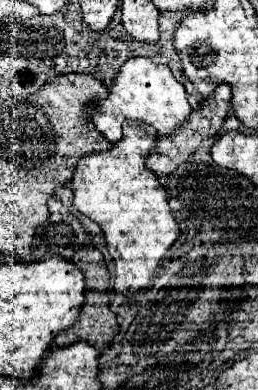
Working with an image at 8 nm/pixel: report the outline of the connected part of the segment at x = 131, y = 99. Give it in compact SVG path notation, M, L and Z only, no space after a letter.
M131 58L127 60L117 78L113 80L109 88L109 96L105 100L95 102L91 120L95 128L113 144L117 144L123 138L123 122L125 120L135 120L135 122L145 122L151 124L161 136L173 134L179 126L185 124L185 120L191 114L191 104L187 100L185 86L175 80L173 72L169 66L155 64L149 58Z

